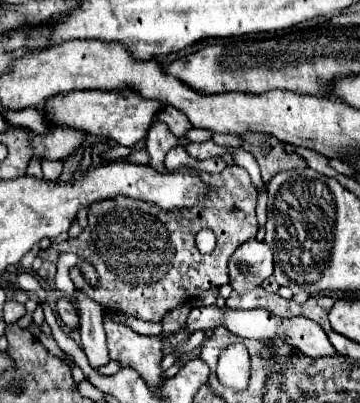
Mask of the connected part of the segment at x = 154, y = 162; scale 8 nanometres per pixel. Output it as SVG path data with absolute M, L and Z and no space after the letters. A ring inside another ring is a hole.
M155 121L151 127L149 127L149 133L147 133L147 141L145 141L145 151L149 153L149 165L153 169L157 169L159 173L167 171L165 165L163 165L163 159L167 155L167 151L171 147L175 147L179 143L179 139L169 131L169 127L163 123L163 121Z

